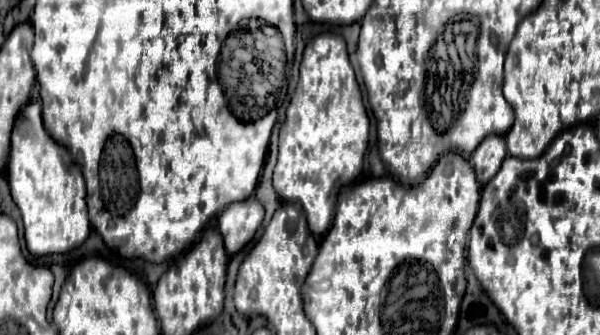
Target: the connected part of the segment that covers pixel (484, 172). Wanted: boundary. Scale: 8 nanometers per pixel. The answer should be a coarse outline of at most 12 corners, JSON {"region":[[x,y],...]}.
{"region":[[503,136],[485,138],[469,156],[479,178],[487,184],[507,156]]}

